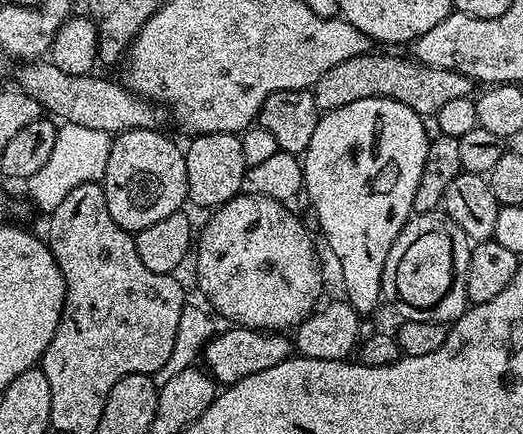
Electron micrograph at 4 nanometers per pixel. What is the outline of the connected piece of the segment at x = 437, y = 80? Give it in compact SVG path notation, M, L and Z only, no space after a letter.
M375 53L358 54L353 56L353 60L344 60L337 64L337 68L329 68L329 72L325 72L325 76L315 82L313 93L320 112L353 104L353 100L392 98L405 104L405 108L413 108L413 112L434 116L443 105L449 104L449 100L461 100L472 93L471 79L461 72L433 68L414 60L406 62L405 59L394 58L391 54Z

